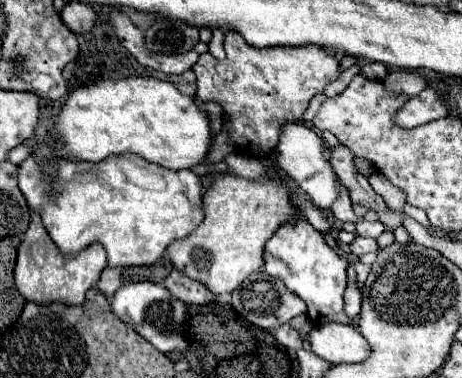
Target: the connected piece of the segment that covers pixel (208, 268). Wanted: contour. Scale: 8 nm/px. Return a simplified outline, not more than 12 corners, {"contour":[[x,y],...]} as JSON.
{"contour":[[221,173],[167,259],[215,295],[303,219],[279,173]]}

